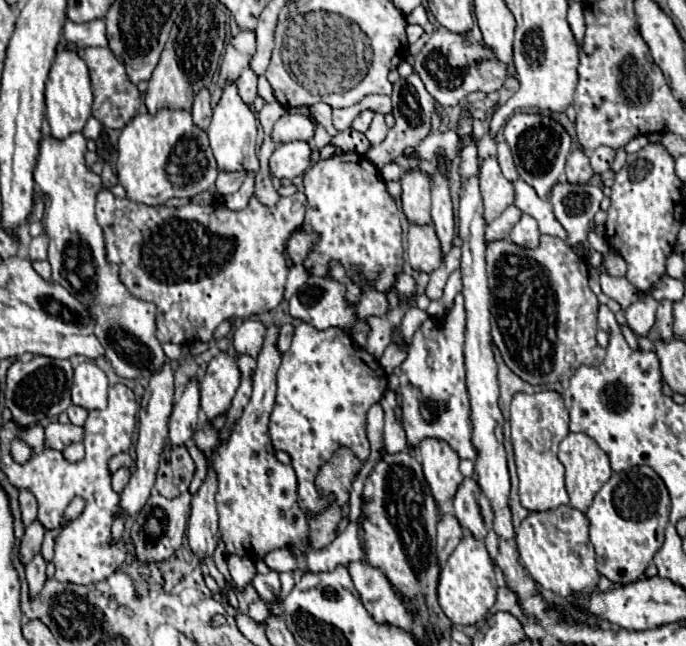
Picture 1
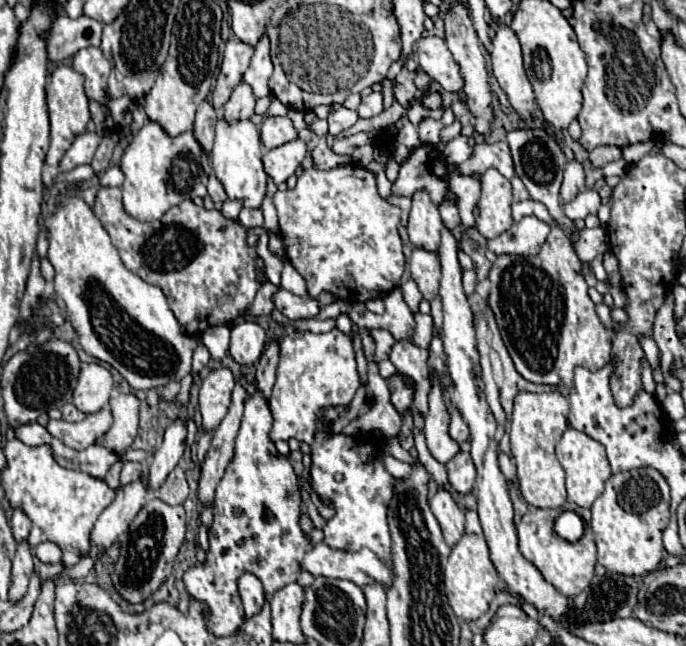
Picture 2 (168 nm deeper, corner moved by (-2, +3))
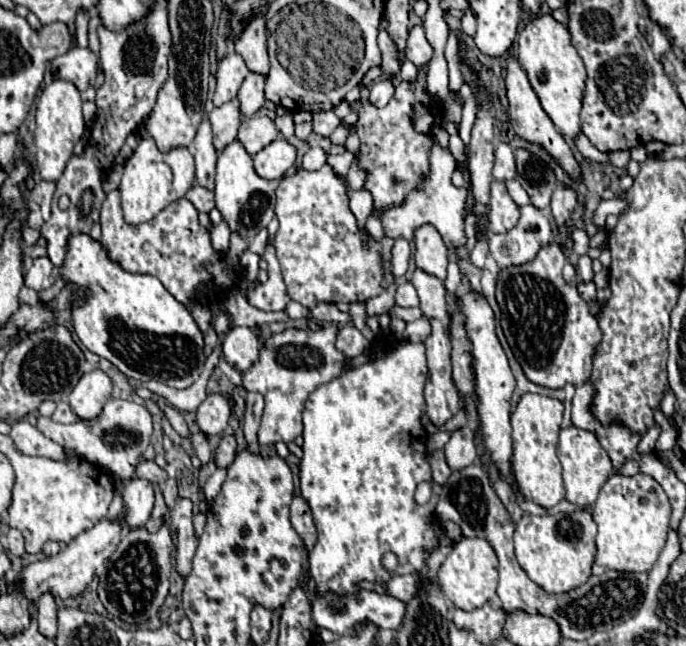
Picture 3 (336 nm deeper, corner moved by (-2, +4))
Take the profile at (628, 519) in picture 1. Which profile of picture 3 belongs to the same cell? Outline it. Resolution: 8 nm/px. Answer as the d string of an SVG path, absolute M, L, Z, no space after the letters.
M614 473L608 477L600 489L598 501L594 503L592 517L598 525L596 537L596 563L604 569L614 571L650 571L656 563L668 533L670 523L670 503L664 489L644 473L638 475L620 475Z

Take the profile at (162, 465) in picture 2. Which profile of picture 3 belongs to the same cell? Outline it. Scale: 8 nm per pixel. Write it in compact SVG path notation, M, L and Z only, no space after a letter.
M126 481L122 487L122 497L124 497L124 521L130 527L140 527L150 519L152 507L154 507L154 483L146 481Z

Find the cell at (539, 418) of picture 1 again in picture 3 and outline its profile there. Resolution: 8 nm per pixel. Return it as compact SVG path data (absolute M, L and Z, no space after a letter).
M526 393L516 405L516 411L512 413L512 467L516 473L518 487L522 495L544 509L554 507L564 499L564 485L562 485L562 465L556 457L556 443L562 423L562 411L564 405L558 399L544 397L544 395L532 395Z

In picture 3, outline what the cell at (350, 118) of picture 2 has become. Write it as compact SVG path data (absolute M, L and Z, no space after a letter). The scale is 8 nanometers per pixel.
M320 111L314 113L314 133L322 137L330 137L332 131L340 125L340 119L334 115L334 111Z

